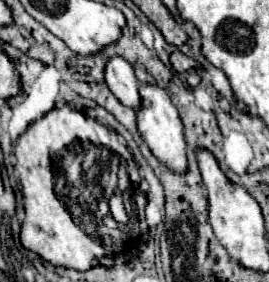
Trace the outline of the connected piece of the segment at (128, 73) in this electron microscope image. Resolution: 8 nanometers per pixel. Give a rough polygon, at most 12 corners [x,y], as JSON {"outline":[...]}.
{"outline":[[112,57],[106,83],[122,105],[138,109],[140,83],[134,67]]}

